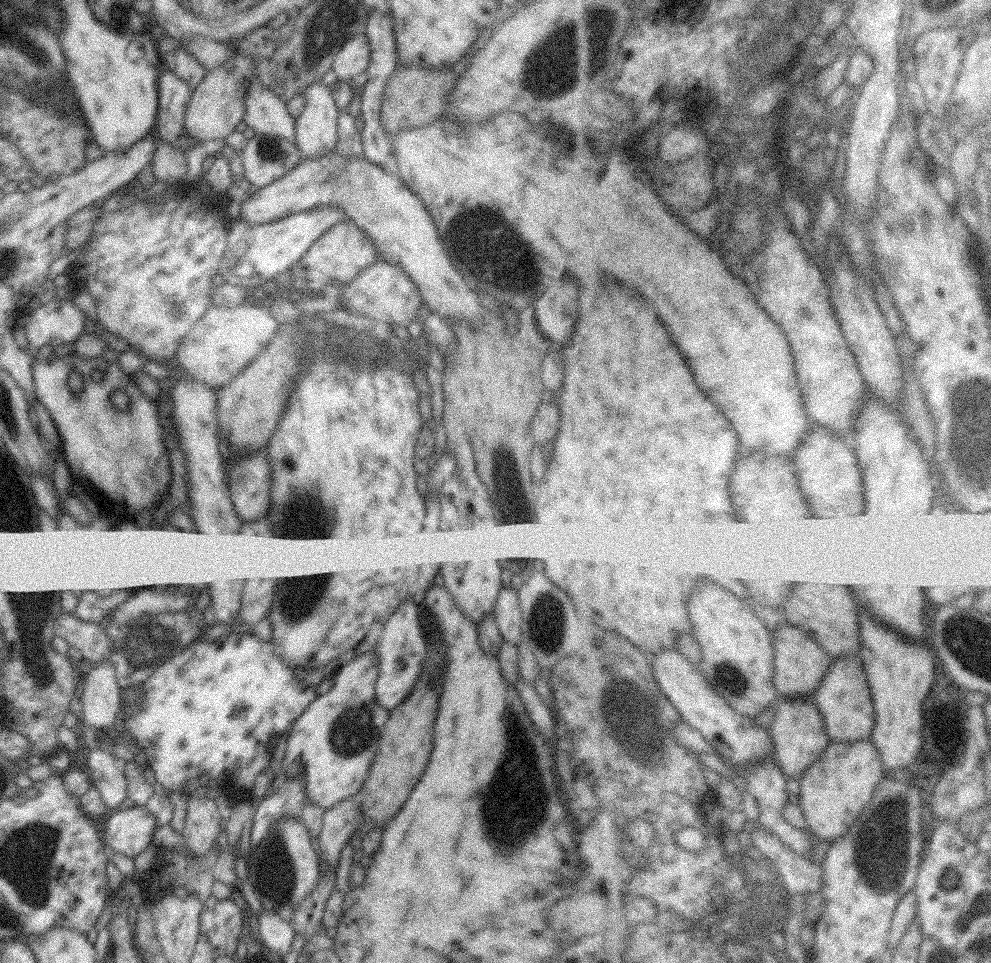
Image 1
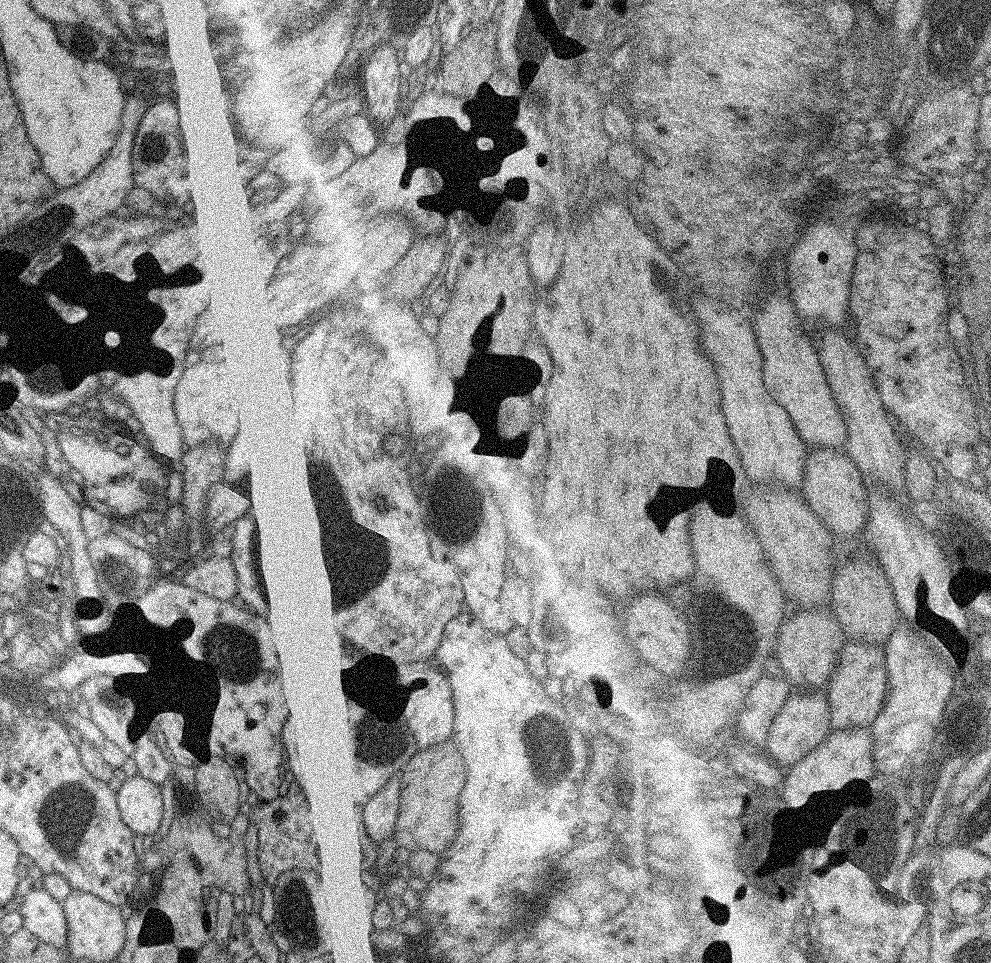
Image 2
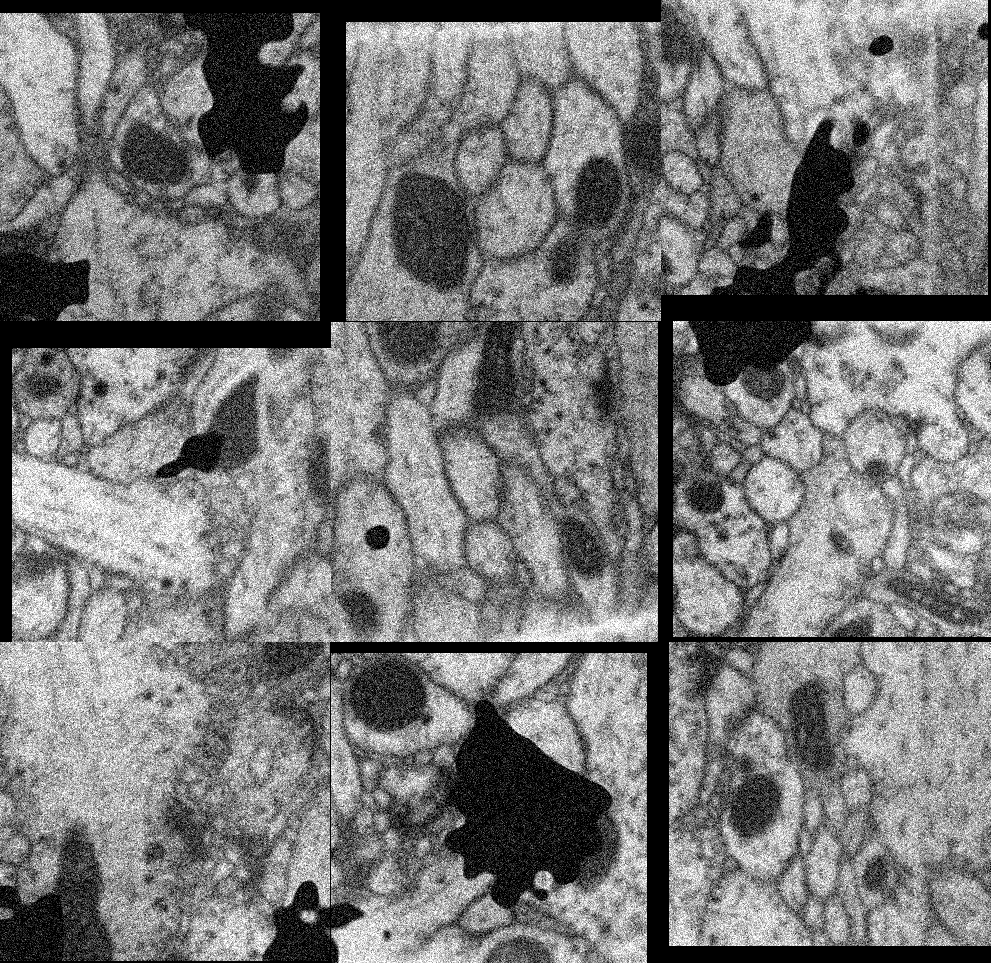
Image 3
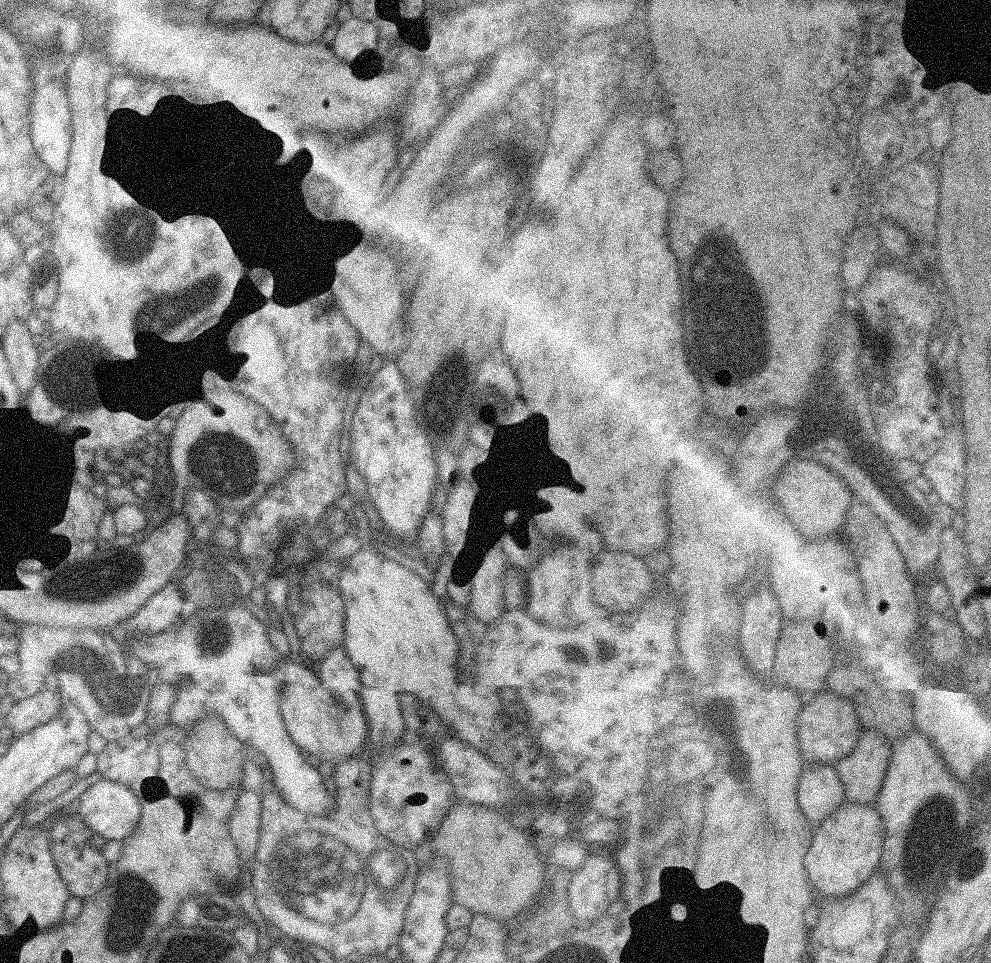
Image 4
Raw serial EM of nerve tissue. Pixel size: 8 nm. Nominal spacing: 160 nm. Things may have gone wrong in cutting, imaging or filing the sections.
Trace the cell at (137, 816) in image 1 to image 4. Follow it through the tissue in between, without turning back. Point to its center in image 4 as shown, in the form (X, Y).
(111, 809)

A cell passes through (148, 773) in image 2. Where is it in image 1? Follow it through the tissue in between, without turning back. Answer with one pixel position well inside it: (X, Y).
(138, 790)

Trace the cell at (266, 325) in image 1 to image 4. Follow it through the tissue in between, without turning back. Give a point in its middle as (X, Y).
(216, 445)

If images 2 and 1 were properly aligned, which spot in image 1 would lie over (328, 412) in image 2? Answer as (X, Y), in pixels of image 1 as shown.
(315, 383)

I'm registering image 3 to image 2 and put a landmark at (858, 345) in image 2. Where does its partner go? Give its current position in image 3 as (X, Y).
(519, 393)

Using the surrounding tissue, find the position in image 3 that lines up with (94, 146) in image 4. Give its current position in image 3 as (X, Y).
(90, 157)

